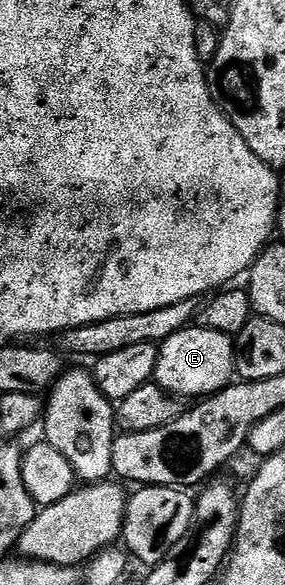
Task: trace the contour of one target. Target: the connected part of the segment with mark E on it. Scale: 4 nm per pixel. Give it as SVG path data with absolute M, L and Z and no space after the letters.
M189 327L159 342L158 348L160 354L156 360L155 384L178 397L203 399L233 384L236 347L233 338L227 333L203 327Z

